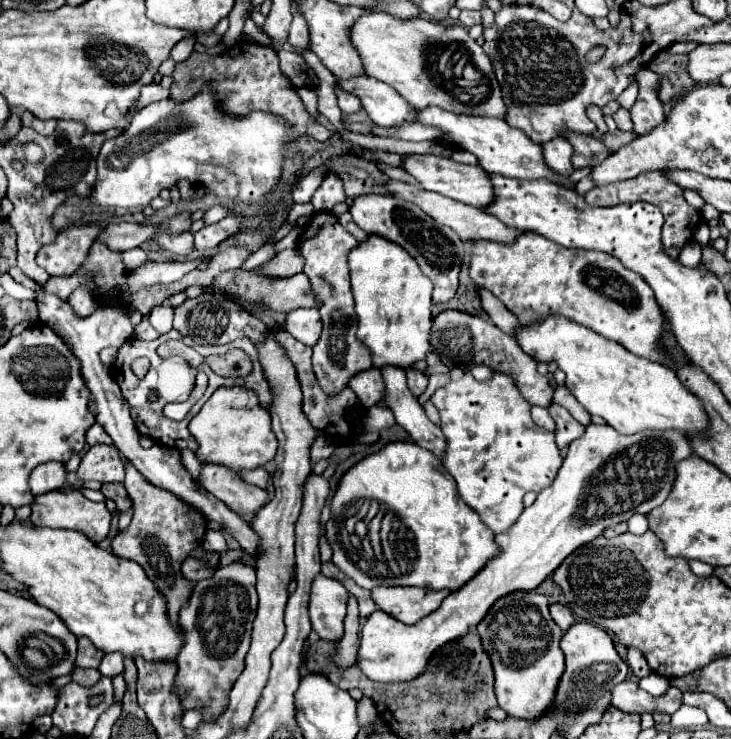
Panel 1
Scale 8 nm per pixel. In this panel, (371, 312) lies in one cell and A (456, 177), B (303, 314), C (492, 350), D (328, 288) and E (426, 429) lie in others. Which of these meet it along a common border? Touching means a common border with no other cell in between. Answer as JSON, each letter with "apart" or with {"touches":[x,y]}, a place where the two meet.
{"A":"apart","B":"apart","C":{"touches":[429,334]},"D":{"touches":[354,305]},"E":{"touches":[393,365]}}

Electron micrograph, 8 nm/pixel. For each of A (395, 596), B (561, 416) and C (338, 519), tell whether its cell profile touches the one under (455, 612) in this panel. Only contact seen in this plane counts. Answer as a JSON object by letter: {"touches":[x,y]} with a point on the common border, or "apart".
{"A":{"touches":[419,620]},"B":{"touches":[578,437]},"C":{"touches":[483,566]}}

